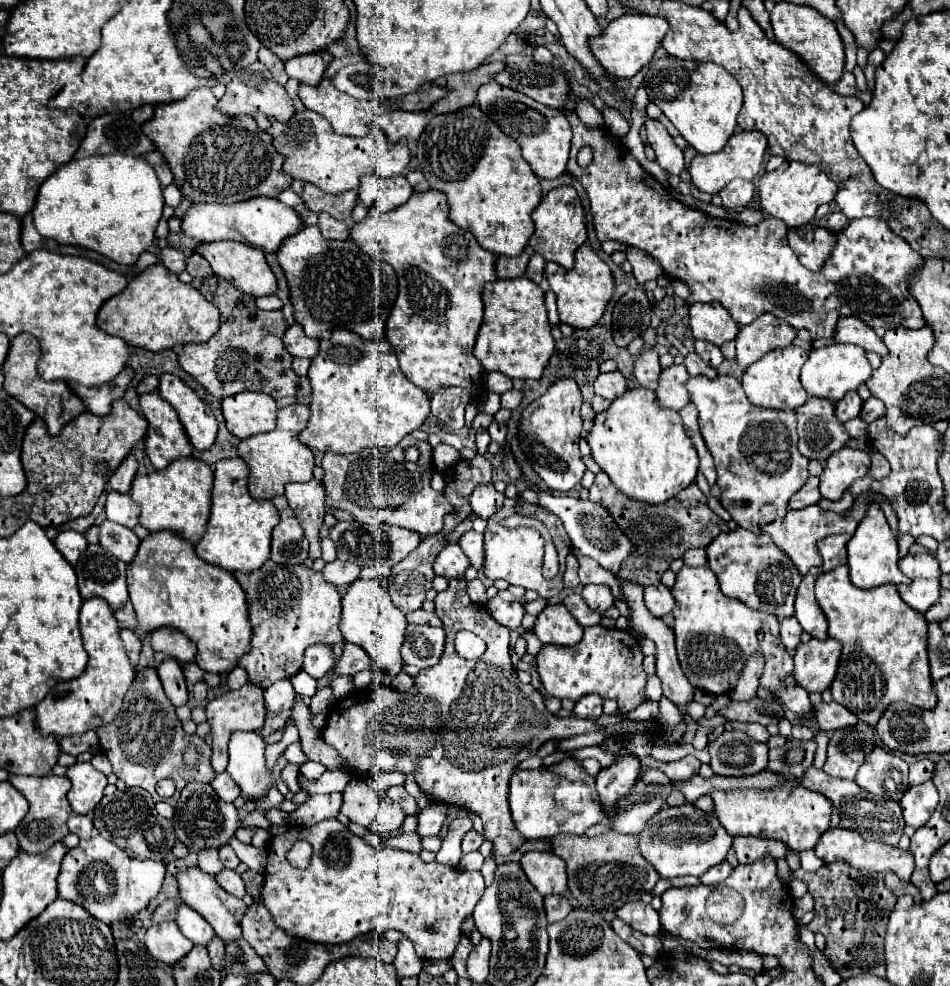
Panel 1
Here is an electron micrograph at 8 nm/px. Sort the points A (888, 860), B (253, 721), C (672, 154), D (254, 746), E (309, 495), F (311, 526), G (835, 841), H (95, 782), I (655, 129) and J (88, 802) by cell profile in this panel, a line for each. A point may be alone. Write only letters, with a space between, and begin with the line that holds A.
A G
B
C I
D
E F
H J

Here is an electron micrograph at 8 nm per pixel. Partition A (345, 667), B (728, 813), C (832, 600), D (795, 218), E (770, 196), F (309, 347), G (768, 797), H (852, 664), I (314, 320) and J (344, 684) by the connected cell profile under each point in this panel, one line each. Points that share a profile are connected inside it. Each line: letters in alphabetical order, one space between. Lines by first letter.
A
B G
C H
D E
F
I
J

